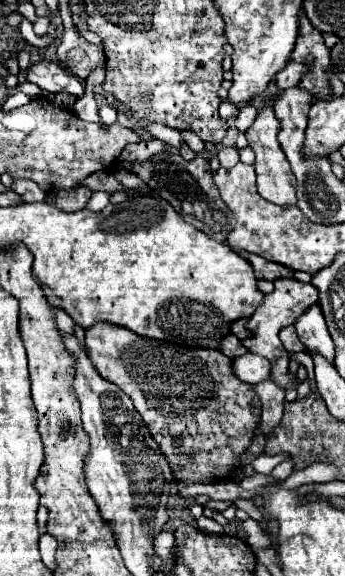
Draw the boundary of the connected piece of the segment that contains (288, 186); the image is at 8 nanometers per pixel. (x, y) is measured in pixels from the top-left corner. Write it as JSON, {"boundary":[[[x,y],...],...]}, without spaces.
{"boundary":[[[268,97],[264,99],[264,107],[258,109],[258,117],[252,123],[252,127],[246,131],[246,139],[248,145],[254,149],[256,153],[256,175],[258,175],[258,193],[276,205],[290,205],[296,203],[296,193],[294,193],[294,175],[290,171],[288,159],[278,143],[278,131],[280,131],[280,121],[274,115],[274,101],[276,97]]]}

